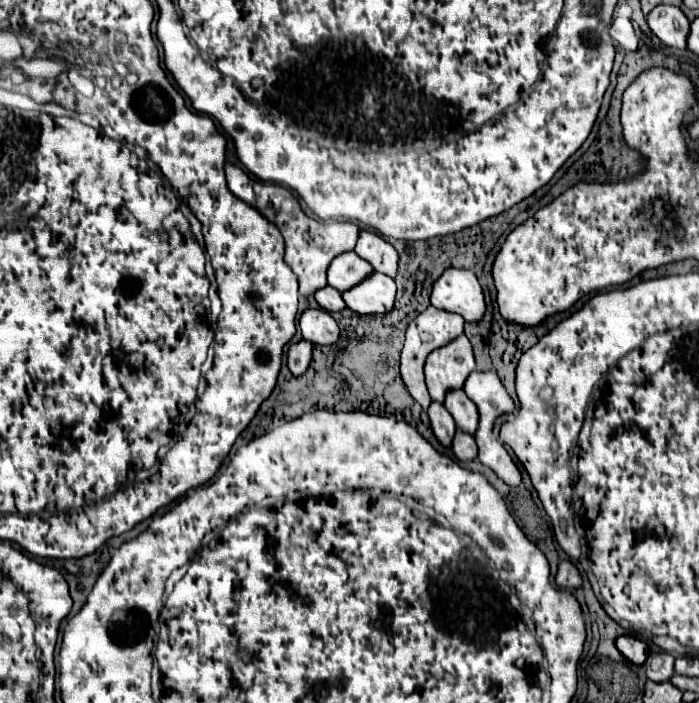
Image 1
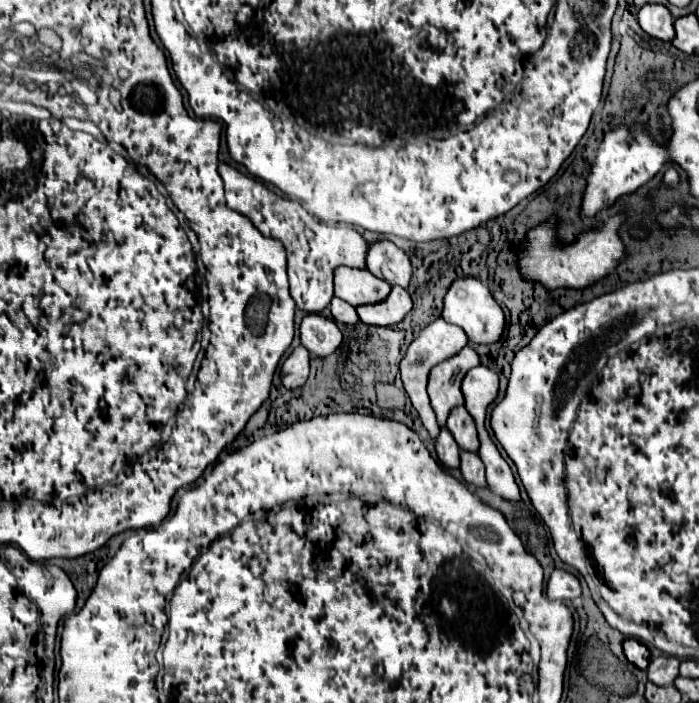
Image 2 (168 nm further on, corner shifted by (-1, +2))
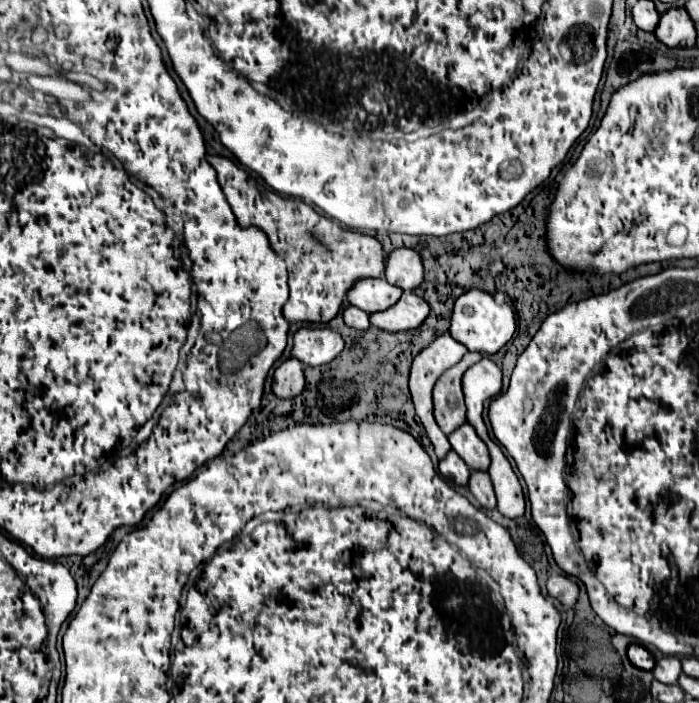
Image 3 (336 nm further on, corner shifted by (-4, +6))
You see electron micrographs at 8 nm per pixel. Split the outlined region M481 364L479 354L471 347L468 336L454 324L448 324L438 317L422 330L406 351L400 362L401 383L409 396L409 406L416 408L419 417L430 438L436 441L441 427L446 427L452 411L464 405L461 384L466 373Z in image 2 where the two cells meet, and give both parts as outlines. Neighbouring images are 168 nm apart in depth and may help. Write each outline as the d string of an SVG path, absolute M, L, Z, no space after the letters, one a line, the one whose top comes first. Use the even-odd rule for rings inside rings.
M438 317L430 325L422 330L421 334L416 337L406 351L405 356L400 362L399 373L401 373L401 383L409 396L409 406L416 408L415 416L419 417L424 428L428 431L430 438L436 441L440 435L441 426L437 423L436 415L433 413L429 397L427 393L427 382L429 380L430 371L438 364L451 359L458 352L461 352L465 346L469 345L468 336L464 331L454 324L448 324L444 318Z
M469 344L458 354L451 356L451 359L438 364L430 371L427 393L439 426L446 427L452 411L464 405L462 380L471 368L479 364L479 354Z

